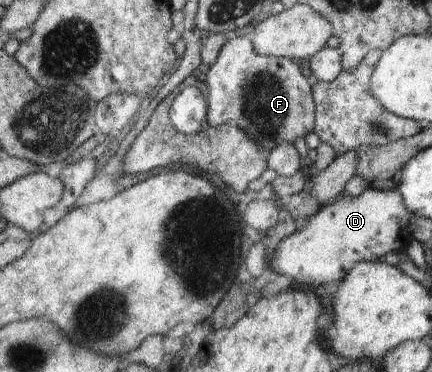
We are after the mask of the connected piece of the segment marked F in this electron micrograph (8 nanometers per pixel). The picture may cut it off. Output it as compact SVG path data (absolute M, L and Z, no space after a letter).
M250 36L226 40L203 82L208 88L206 122L209 126L226 122L240 128L265 155L282 142L294 145L297 138L313 132L314 100L302 69L287 57L256 54Z

